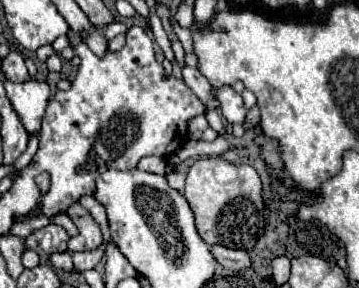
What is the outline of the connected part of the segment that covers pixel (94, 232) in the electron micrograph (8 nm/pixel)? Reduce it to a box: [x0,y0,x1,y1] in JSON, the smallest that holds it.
[68,203,104,253]

